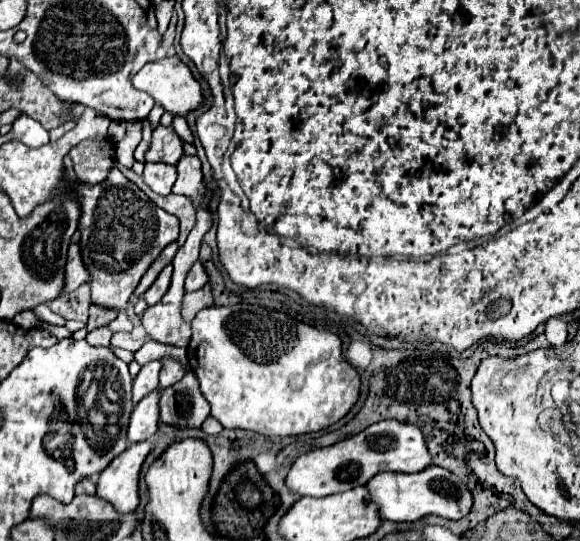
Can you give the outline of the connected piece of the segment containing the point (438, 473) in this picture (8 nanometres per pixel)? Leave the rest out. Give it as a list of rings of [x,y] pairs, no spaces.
[[[428,466],[428,470],[420,474],[400,474],[400,472],[380,472],[376,478],[370,478],[366,484],[366,490],[376,502],[380,516],[384,520],[404,522],[404,520],[418,520],[428,514],[436,514],[450,520],[460,520],[468,514],[472,506],[472,494],[470,490],[446,468],[440,466]]]

